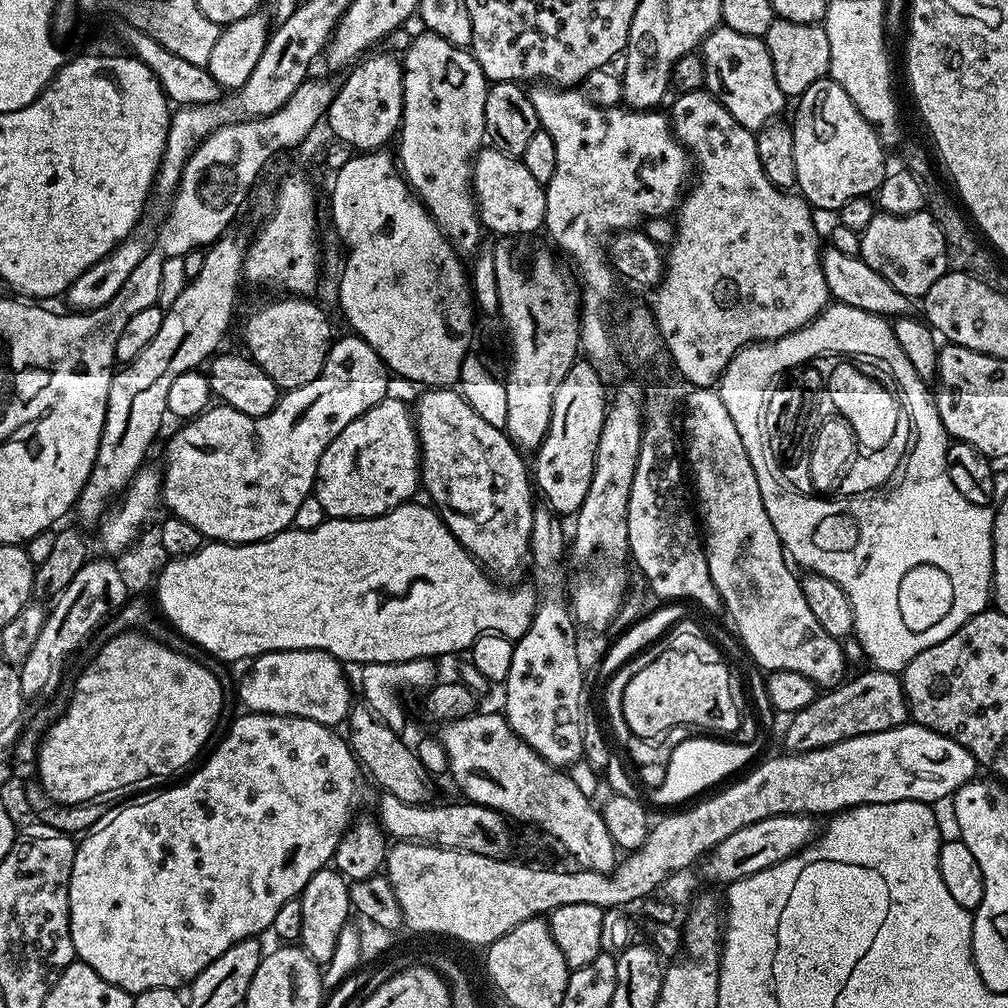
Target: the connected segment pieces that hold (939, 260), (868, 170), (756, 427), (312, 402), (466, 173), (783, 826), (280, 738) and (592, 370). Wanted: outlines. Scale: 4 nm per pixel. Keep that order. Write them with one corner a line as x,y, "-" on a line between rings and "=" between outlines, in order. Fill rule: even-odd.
925,210
909,216
891,216
880,212
872,219
870,226
860,233
860,259
878,270
894,290
902,290
910,298
922,298
949,271
947,264
946,242
938,222
=
831,78
814,82
795,101
796,117
790,120
794,134
794,166
796,167
796,188
813,209
835,213
850,198
871,197
885,178
884,153
886,147
870,122
859,113
849,94
=
829,303
824,311
819,312
807,326
798,329
797,332
791,332
777,340
766,340
741,348
730,362
730,366
726,366
726,370
721,374
718,391
726,410
730,410
730,418
734,418
734,426
738,426
738,434
742,434
742,443
746,446
746,454
750,454
750,462
754,466
754,474
758,478
758,486
762,490
762,498
766,510
770,514
770,522
774,522
774,530
778,530
778,538
782,542
785,553
797,565
800,563
804,570
817,572
818,575
830,578
834,582
838,582
838,586
842,586
842,590
850,598
850,606
854,614
854,640
860,643
861,650
868,655
868,660
872,663
869,665
873,669
881,672
903,673
904,667
918,654
922,654
922,650
930,650
930,646
938,646
938,642
950,638
950,634
954,634
954,630
958,630
967,620
974,618
979,612
985,611
989,607
992,594
992,523
996,513
989,505
966,502
966,498
962,498
962,494
958,494
954,482
950,482
950,474
946,470
946,454
948,453
946,433
940,424
940,415
936,409
933,393
926,381
914,370
914,366
910,366
910,358
906,358
906,354
902,354
902,346
898,346
898,338
894,338
891,323
885,317
875,316
866,310
858,310
854,306
-
824,348
836,348
839,352
868,352
868,356
878,357
880,365
886,362
891,366
892,372
896,372
896,381
898,381
896,390
900,392
900,402
904,405
908,421
916,424
918,442
916,452
912,452
912,464
908,464
908,476
904,476
900,488
896,488
896,492
892,492
892,495
884,500
844,500
844,504
820,504
820,500
800,500
800,496
792,496
792,492
784,492
784,488
780,488
768,468
768,459
764,455
760,436
760,416
768,416
768,412
792,412
792,400
788,400
788,396
800,396
800,392
804,392
804,384
800,384
800,380
804,380
804,372
808,372
808,384
812,384
812,376
816,376
816,372
826,372
826,365
822,362
796,364
796,360
808,360
808,356
816,356
816,352
824,352
=
347,335
341,340
340,337
333,339
330,350
326,354
326,362
322,366
322,374
318,374
318,378
314,378
314,382
306,382
306,386
287,389
274,406
274,410
270,410
270,414
251,416
250,414
242,414
242,410
234,410
228,404
217,403
180,426
184,428
178,429
169,438
168,449
164,452
160,486
163,507
165,509
168,507
172,511
169,513
175,519
190,522
190,526
194,526
194,530
198,530
201,537
208,542
253,544
259,540
269,540
271,536
276,536
279,532
287,532
289,528
293,527
294,514
298,514
298,506
302,506
302,502
306,502
306,498
313,495
316,487
316,475
318,474
318,462
322,458
322,454
326,454
326,446
330,446
330,442
334,442
334,438
338,438
338,434
342,434
342,430
346,430
346,426
350,426
350,422
354,422
354,418
366,414
366,410
378,406
389,395
388,378
390,379
390,372
385,367
382,358
360,336
=
424,30
421,36
413,35
402,56
404,73
404,116
400,120
398,141
398,167
405,183
428,209
452,244
461,253
472,252
480,244
482,225
475,195
472,191
472,165
476,153
486,140
484,111
490,81
485,69
471,56
468,48
459,48
446,38
=
811,815
775,816
762,818
762,822
754,822
750,826
742,826
742,830
734,830
730,838
722,838
718,846
703,857
704,876
708,880
717,880
721,886
727,886
747,876
758,874
786,858
796,856
803,848
807,848
818,835
818,824
=
245,711
243,715
229,726
220,745
212,753
207,753
208,761
185,784
176,784
141,804
126,805
117,816
109,815
103,823
91,829
76,845
74,870
70,870
68,883
70,938
74,942
76,959
90,966
90,970
98,970
106,982
114,982
114,986
122,990
135,994
155,988
183,989
199,972
206,970
214,958
226,954
230,946
259,937
259,932
267,933
278,914
278,906
297,899
306,882
310,882
318,870
333,863
338,842
354,819
352,811
360,804
362,769
347,739
335,727
302,717
272,713
=
577,359
570,374
562,378
558,394
554,394
554,410
548,432
535,449
534,488
542,495
543,503
557,514
575,514
586,502
590,478
594,478
594,462
598,454
598,438
602,438
604,415
610,407
610,396
604,393
601,369
587,359

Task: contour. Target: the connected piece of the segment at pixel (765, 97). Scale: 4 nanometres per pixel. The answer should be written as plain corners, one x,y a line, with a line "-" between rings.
717,26
704,39
702,55
706,62
704,88
716,96
742,126
755,134
779,117
776,115
783,110
786,97
782,90
778,90
774,62
770,62
770,50
761,37
738,34
738,30

